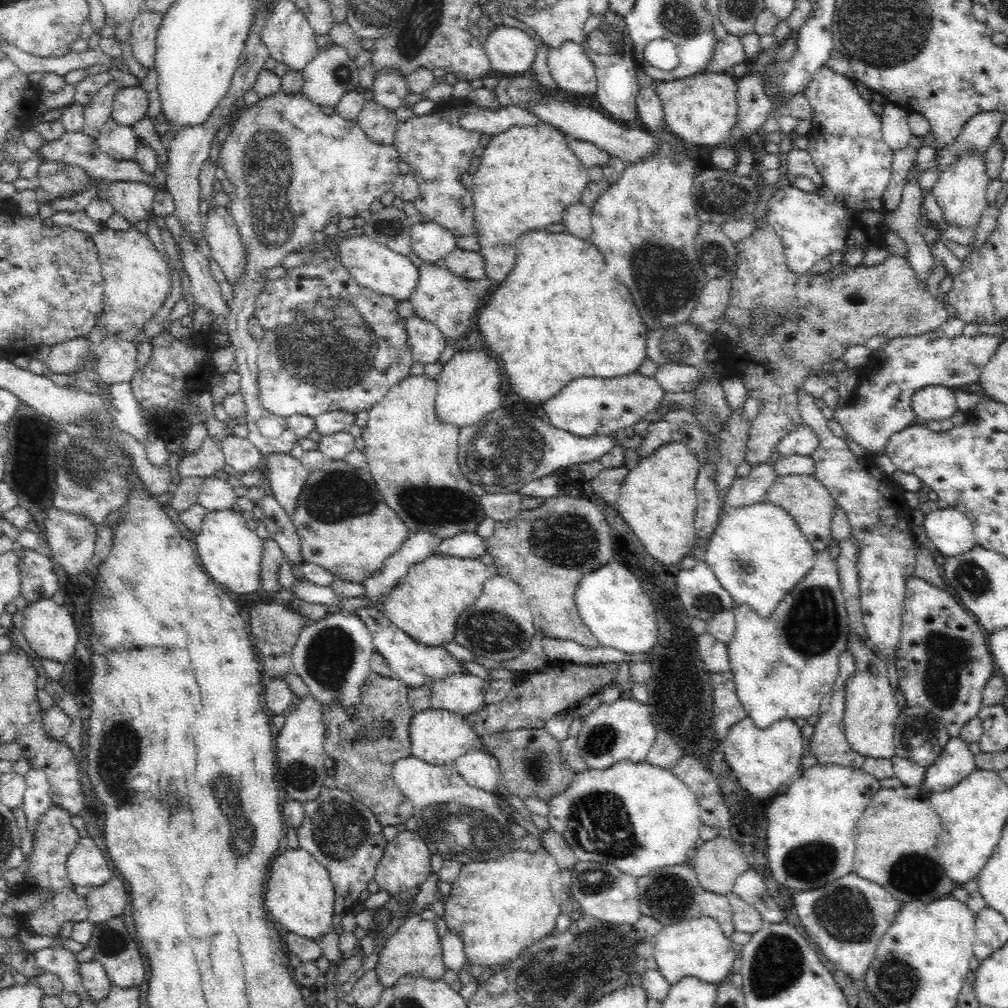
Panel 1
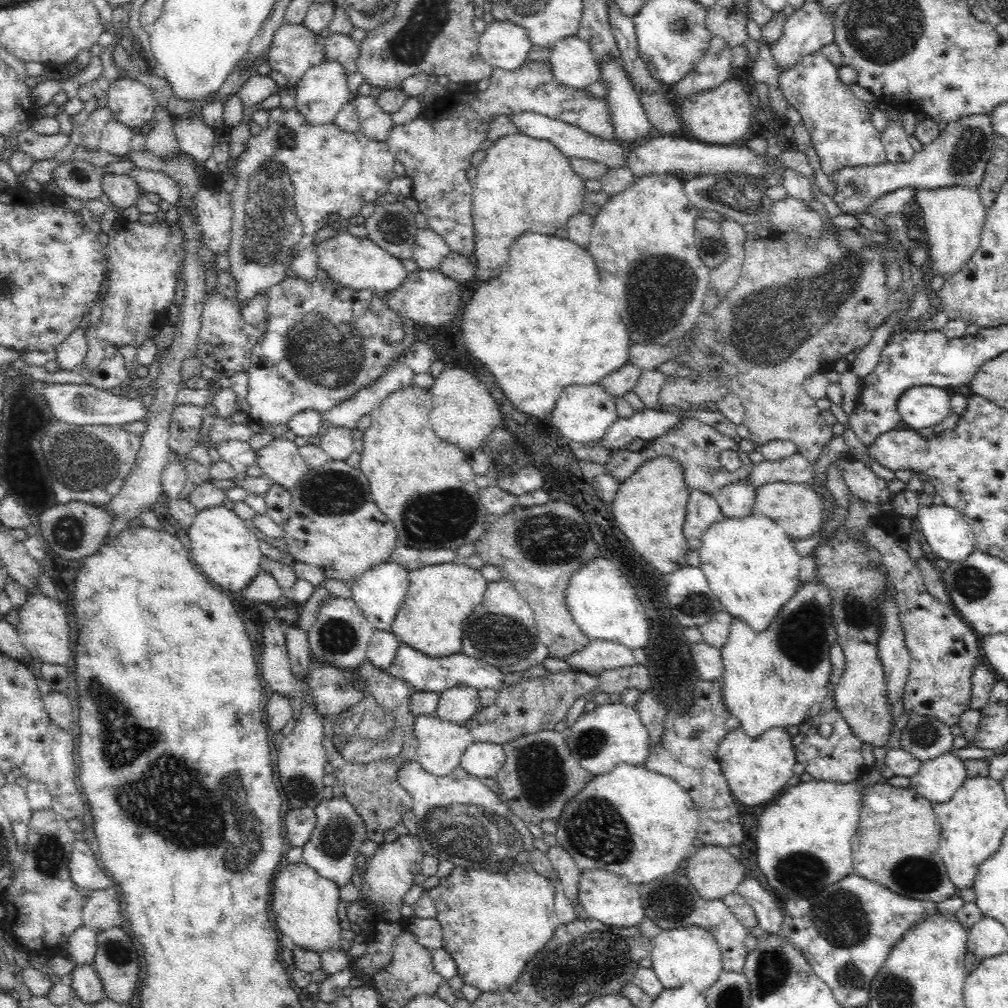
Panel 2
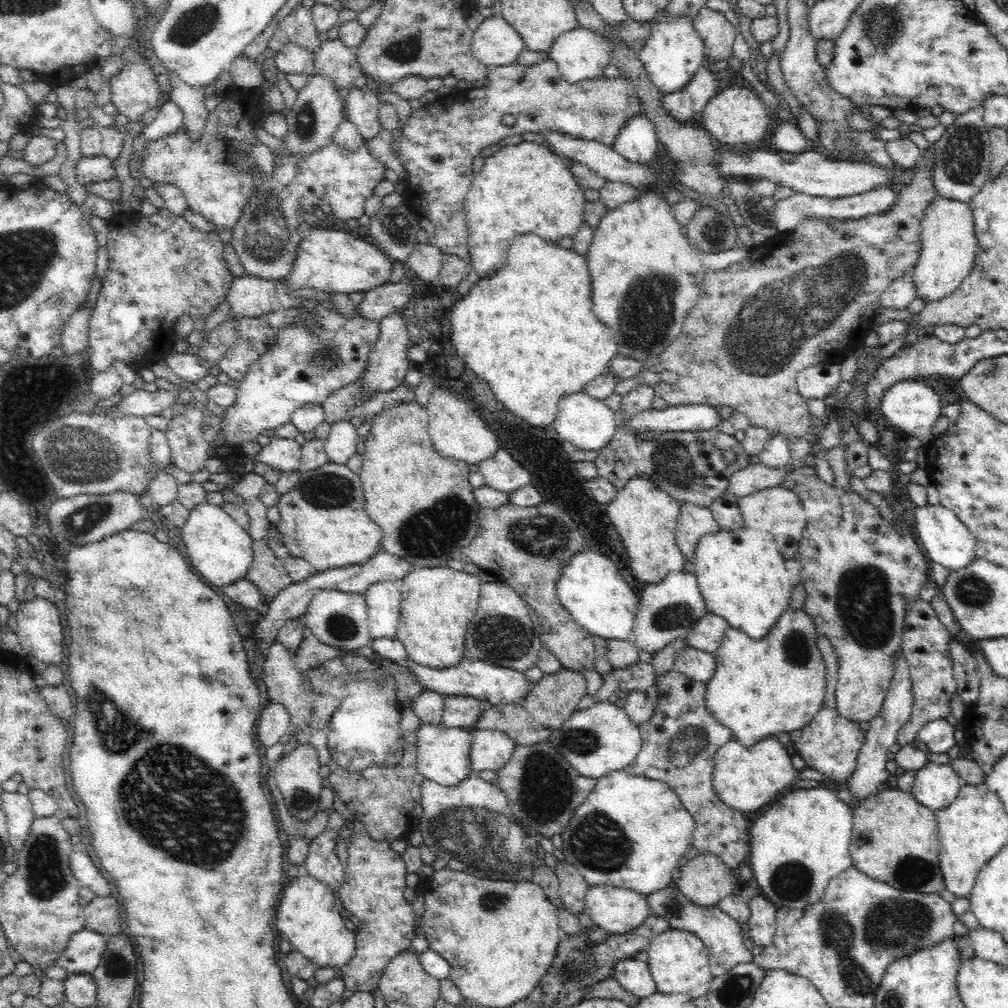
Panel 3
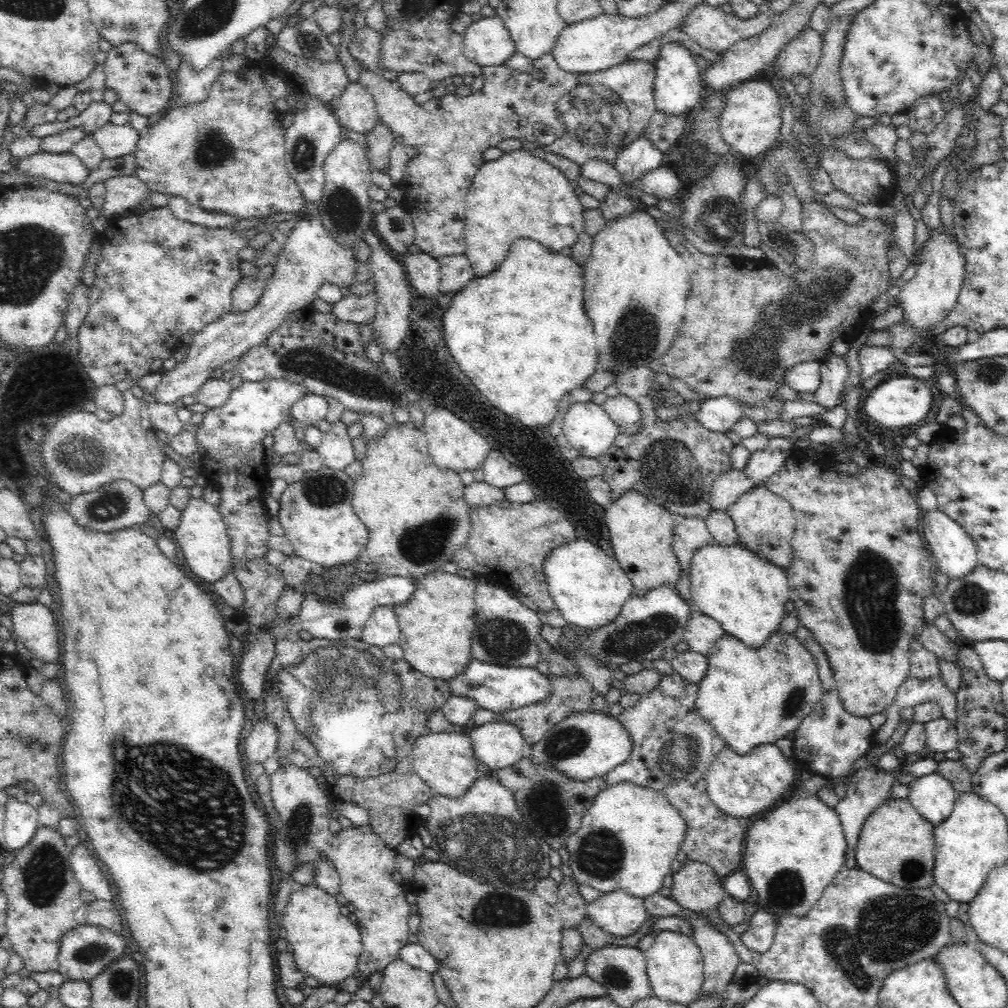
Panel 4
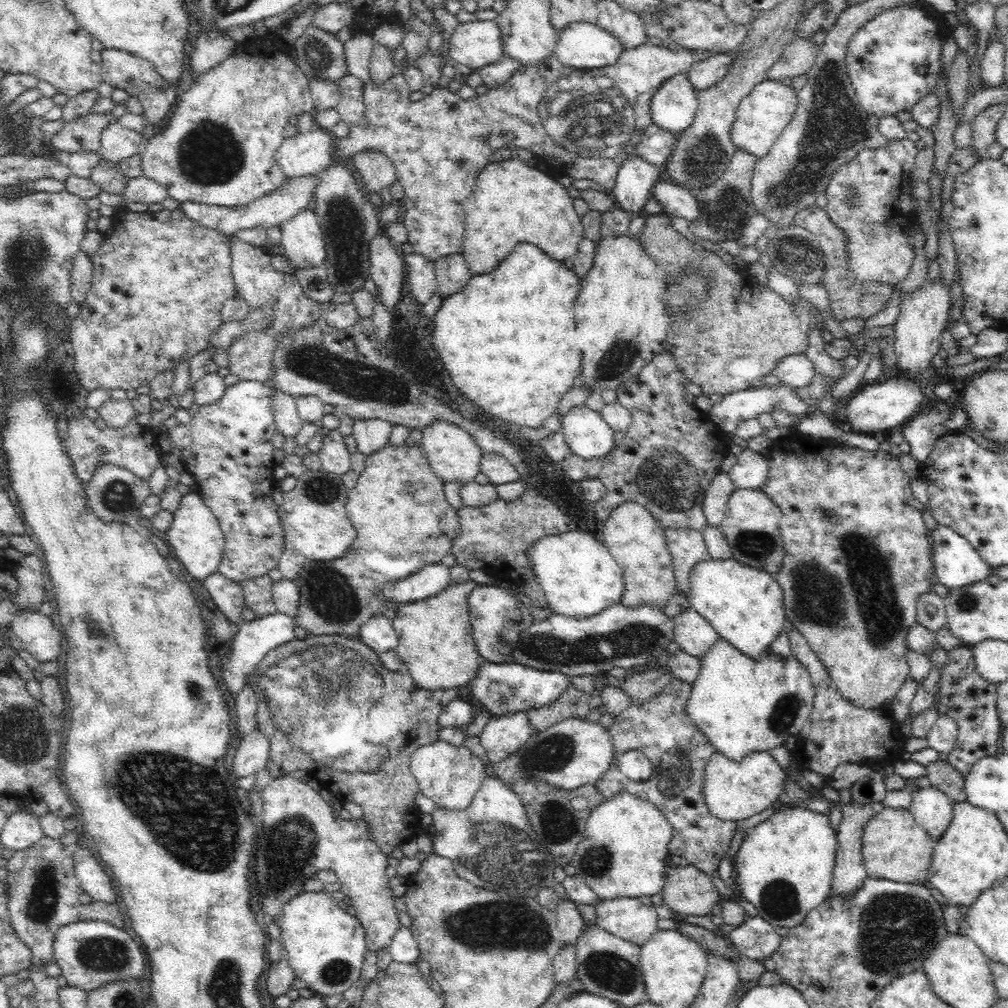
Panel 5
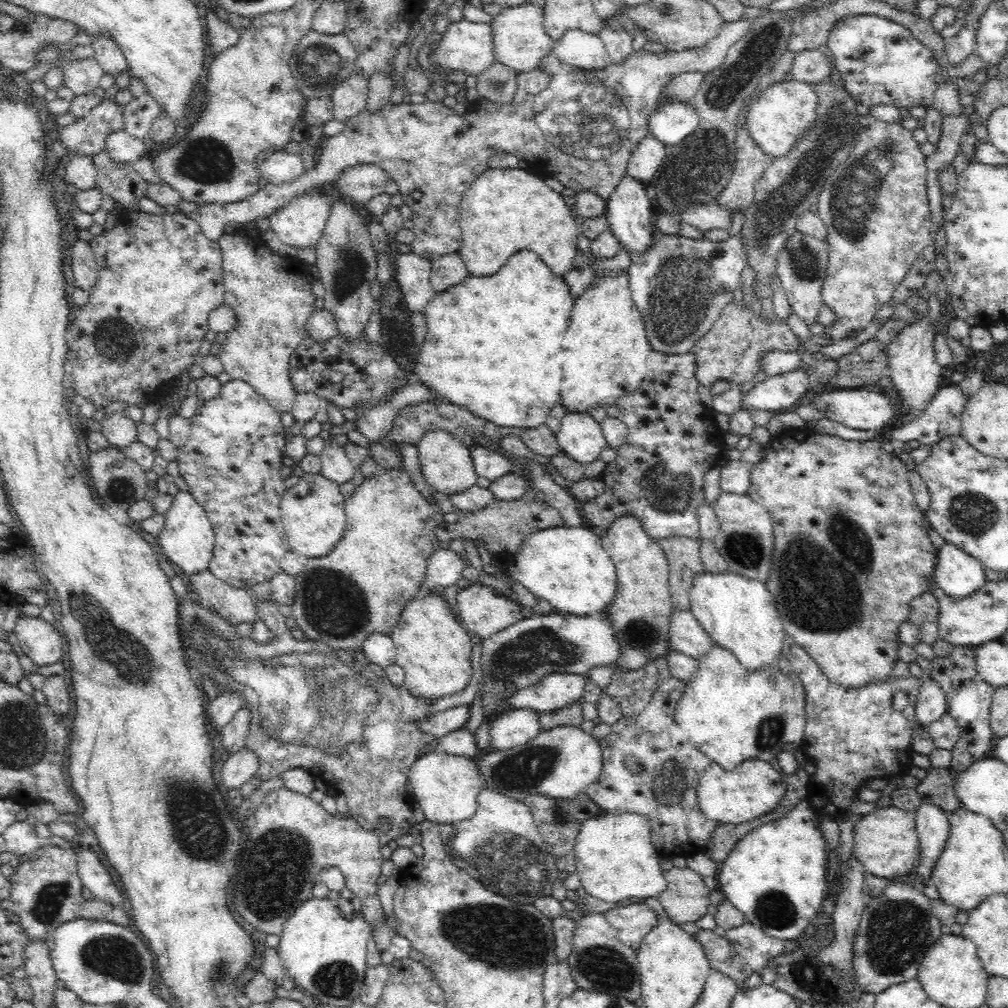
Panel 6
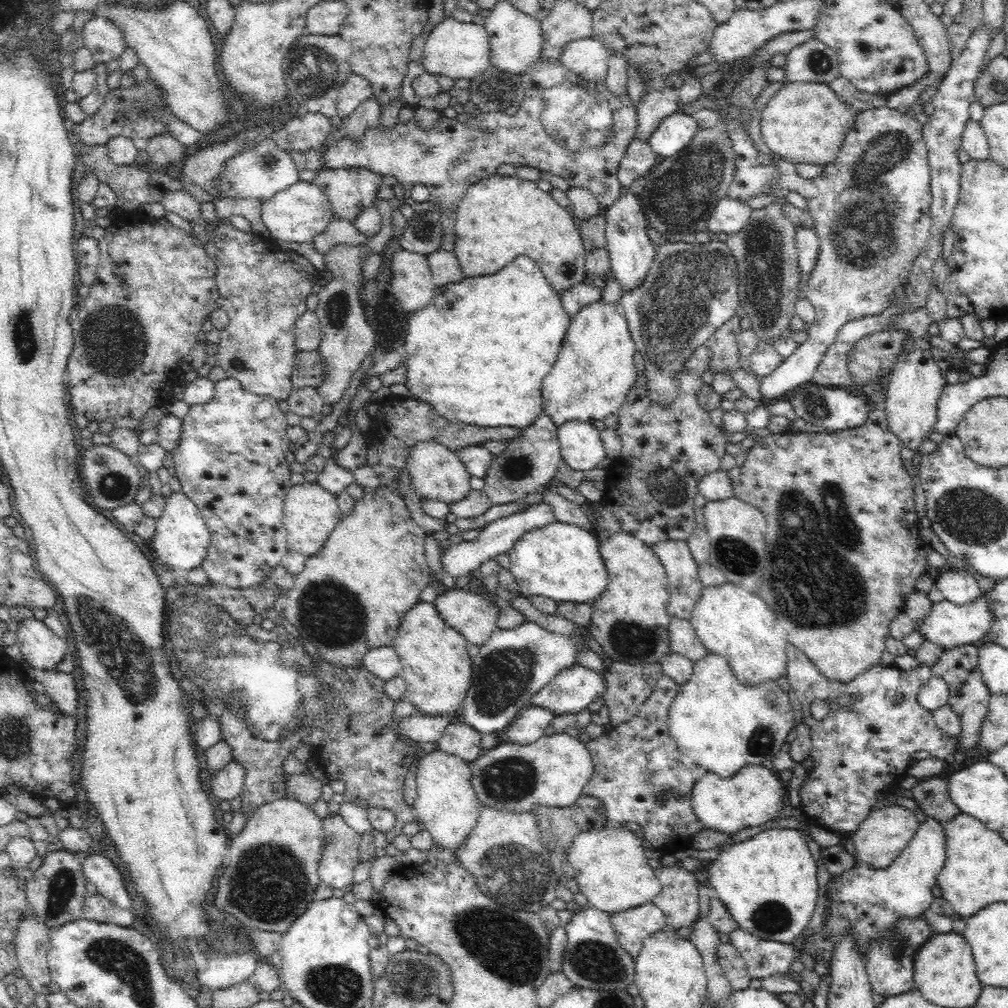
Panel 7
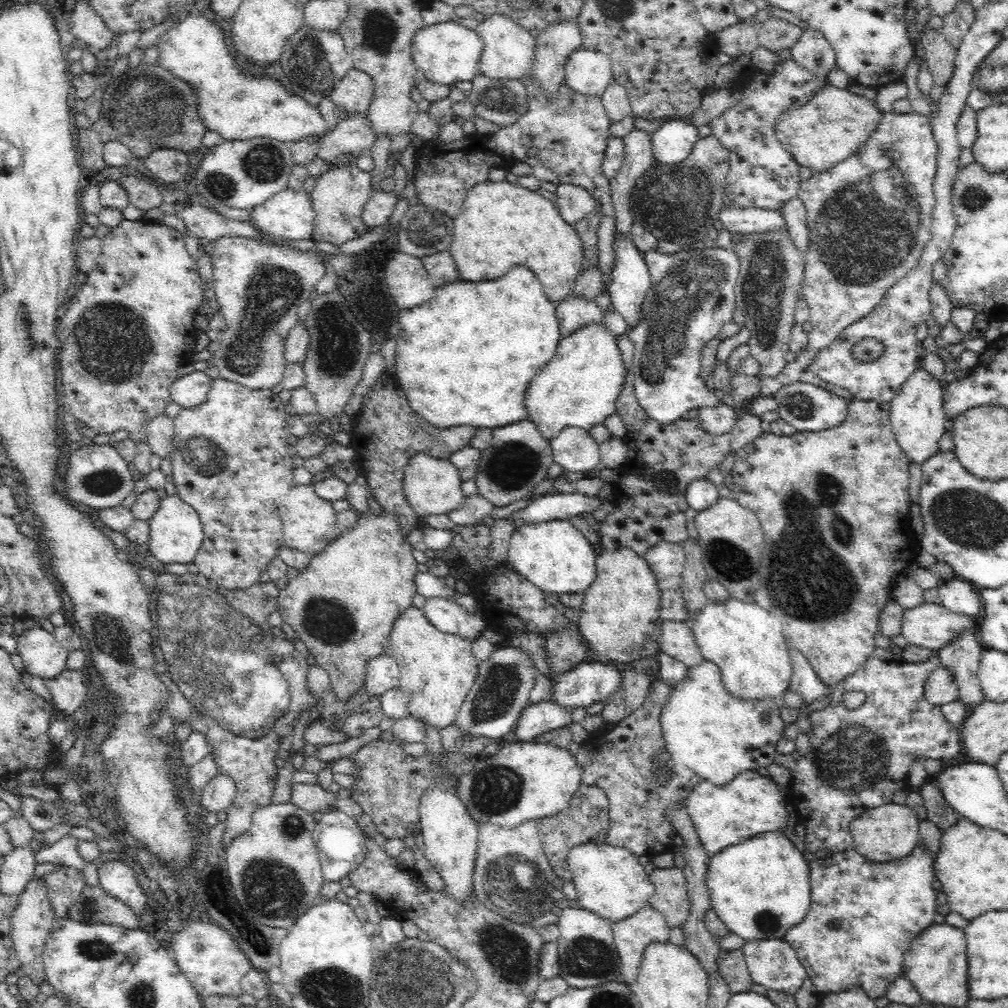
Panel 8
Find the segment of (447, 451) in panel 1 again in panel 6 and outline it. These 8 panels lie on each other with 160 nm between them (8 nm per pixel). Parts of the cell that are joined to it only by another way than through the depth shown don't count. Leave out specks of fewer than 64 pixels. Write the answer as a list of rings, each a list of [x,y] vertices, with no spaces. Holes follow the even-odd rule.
[[[378,468],[378,472],[375,472],[374,476],[364,479],[363,483],[352,493],[352,498],[345,500],[345,516],[346,524],[344,532],[342,532],[342,538],[338,540],[338,543],[334,544],[333,550],[328,552],[326,556],[317,559],[307,559],[306,566],[304,566],[302,572],[295,576],[296,590],[290,602],[290,605],[292,605],[291,615],[296,619],[297,628],[300,632],[303,632],[307,639],[320,642],[335,653],[338,650],[362,652],[364,640],[372,633],[383,633],[386,636],[392,636],[393,628],[398,624],[403,608],[414,597],[420,595],[419,588],[425,577],[428,559],[434,550],[440,548],[440,540],[438,540],[436,535],[436,528],[443,522],[442,510],[436,504],[430,506],[418,494],[414,484],[410,482],[410,476],[404,470],[400,472],[400,470],[382,470],[382,468]]]

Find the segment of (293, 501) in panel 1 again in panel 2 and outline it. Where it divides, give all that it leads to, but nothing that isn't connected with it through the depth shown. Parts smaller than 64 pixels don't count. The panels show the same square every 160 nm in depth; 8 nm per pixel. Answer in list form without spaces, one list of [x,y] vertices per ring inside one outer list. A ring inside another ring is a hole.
[[[273,439],[256,452],[256,463],[276,484],[291,490],[309,471],[299,447],[292,440]]]

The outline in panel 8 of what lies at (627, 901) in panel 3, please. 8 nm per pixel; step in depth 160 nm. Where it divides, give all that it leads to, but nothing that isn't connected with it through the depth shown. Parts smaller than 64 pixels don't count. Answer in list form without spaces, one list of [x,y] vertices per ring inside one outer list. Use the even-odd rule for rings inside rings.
[[[649,905],[640,908],[630,918],[613,924],[613,939],[624,983],[634,984],[647,945],[668,943],[668,932],[670,927],[665,924],[664,916]]]

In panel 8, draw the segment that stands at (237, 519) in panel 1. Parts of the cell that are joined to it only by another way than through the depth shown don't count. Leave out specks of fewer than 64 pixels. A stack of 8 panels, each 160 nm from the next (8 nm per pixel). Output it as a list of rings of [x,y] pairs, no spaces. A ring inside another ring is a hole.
[[[177,495],[160,500],[158,511],[148,521],[148,548],[163,564],[190,564],[203,541],[203,530],[197,513]]]

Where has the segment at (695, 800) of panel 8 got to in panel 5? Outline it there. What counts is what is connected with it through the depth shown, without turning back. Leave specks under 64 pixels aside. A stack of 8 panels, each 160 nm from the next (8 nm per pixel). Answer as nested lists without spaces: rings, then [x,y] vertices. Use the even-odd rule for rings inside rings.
[[[715,752],[705,766],[703,797],[712,816],[723,821],[746,820],[778,802],[786,778],[786,770],[768,752],[751,752],[739,762]]]

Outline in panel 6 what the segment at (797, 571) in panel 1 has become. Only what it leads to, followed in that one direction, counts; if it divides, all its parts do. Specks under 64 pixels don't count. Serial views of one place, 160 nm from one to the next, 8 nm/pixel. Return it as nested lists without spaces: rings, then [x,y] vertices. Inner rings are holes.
[[[699,573],[690,589],[692,616],[710,635],[714,646],[732,651],[749,672],[777,664],[785,642],[785,630],[774,597],[762,581],[737,573]]]

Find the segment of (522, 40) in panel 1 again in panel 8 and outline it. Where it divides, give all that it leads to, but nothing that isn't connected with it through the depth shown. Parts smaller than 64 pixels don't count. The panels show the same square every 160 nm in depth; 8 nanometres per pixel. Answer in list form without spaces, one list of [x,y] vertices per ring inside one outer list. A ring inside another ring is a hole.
[[[456,21],[424,26],[417,31],[410,44],[410,57],[419,78],[439,85],[455,85],[462,80],[472,80],[478,75],[478,58],[482,40],[475,30],[468,30]]]

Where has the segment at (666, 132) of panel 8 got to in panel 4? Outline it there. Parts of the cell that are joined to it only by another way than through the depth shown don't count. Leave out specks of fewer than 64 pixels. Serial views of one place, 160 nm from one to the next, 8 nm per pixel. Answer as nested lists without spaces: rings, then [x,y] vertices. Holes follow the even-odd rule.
[[[670,42],[662,46],[660,57],[655,60],[655,111],[666,115],[688,115],[698,104],[702,94],[701,67],[696,65],[692,53],[678,42]]]

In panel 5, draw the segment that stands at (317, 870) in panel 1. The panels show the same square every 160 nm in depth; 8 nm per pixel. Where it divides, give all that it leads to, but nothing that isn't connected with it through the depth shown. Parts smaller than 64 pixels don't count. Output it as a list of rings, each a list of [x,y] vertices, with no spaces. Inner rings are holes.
[[[304,892],[289,900],[283,908],[279,927],[280,943],[286,949],[295,978],[304,981],[308,985],[306,988],[314,995],[323,998],[344,995],[359,980],[367,950],[365,929],[356,916],[351,916],[347,911],[339,908],[336,900],[327,892]]]

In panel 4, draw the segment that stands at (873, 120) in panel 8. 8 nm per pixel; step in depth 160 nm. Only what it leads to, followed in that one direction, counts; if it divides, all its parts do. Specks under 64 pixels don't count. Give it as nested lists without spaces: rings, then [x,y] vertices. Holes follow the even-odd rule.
[[[748,80],[730,90],[718,123],[723,140],[730,145],[732,152],[748,159],[758,154],[764,155],[777,142],[781,134],[782,98],[781,89],[776,83],[765,81]]]

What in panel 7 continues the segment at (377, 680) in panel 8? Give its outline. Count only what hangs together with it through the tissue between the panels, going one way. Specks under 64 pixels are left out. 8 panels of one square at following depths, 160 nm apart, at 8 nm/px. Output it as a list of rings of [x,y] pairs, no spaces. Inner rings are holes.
[[[383,646],[371,649],[363,658],[363,667],[380,680],[388,682],[391,678],[400,677],[401,662],[394,648]]]

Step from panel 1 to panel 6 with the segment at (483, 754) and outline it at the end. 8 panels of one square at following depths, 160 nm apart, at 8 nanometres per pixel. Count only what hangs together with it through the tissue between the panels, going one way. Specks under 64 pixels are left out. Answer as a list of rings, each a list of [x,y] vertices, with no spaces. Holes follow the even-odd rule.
[[[513,709],[498,716],[490,725],[491,750],[506,750],[530,742],[542,731],[540,713],[531,709]]]

